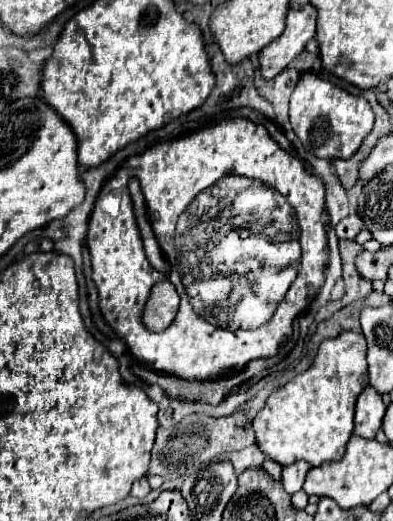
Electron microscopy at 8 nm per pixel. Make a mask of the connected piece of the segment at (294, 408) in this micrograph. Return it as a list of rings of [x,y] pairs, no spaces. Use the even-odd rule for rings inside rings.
[[[341,332],[337,338],[323,340],[311,368],[275,390],[263,410],[253,420],[257,446],[281,466],[305,460],[311,466],[341,458],[353,434],[355,400],[369,384],[365,362],[365,338],[355,332]]]

